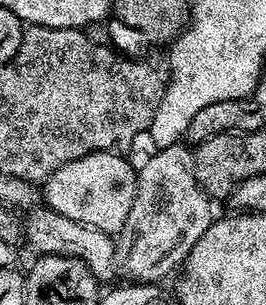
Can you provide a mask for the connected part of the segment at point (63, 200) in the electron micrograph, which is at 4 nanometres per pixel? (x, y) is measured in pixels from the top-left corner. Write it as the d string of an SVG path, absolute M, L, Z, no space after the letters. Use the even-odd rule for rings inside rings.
M116 151L92 152L83 158L75 158L75 162L67 162L63 166L59 166L59 170L55 170L55 174L51 174L49 179L44 181L44 203L51 210L63 214L63 218L75 218L75 222L87 222L91 226L95 226L95 230L103 230L110 234L124 233L125 223L131 214L131 206L135 202L137 193L138 169L132 168L121 156L124 155L118 154Z

